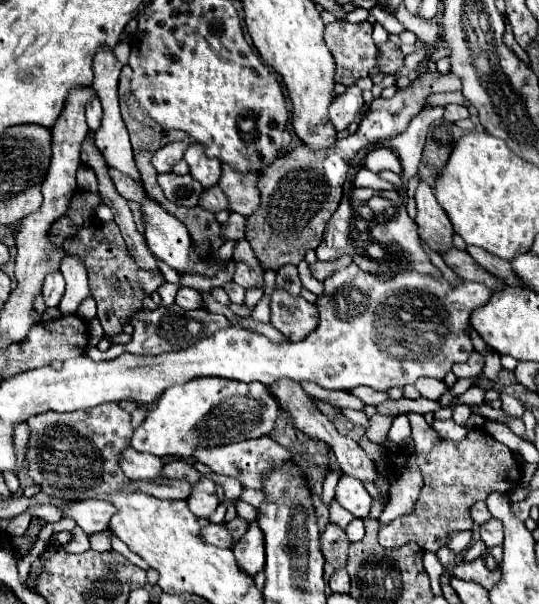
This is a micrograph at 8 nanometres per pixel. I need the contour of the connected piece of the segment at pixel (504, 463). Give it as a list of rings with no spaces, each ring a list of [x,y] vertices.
[[[469,429],[467,437],[461,441],[439,441],[427,455],[407,455],[405,451],[399,451],[389,455],[387,461],[391,475],[417,463],[423,471],[425,483],[415,505],[415,513],[403,515],[379,529],[379,545],[385,549],[397,549],[415,541],[423,551],[437,553],[437,549],[447,543],[449,533],[473,529],[475,523],[469,517],[469,509],[475,501],[487,499],[491,491],[511,493],[521,487],[521,467],[515,461],[513,451],[481,429]]]

